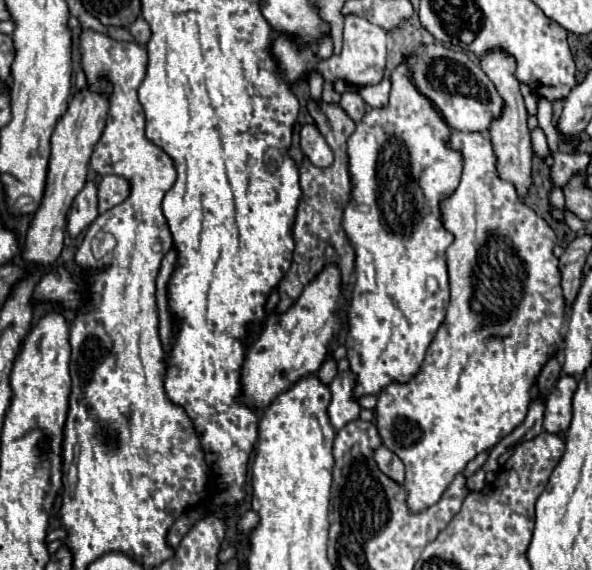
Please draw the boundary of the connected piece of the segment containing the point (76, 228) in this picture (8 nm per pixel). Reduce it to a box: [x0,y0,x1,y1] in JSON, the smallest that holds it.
[67,180,97,238]

